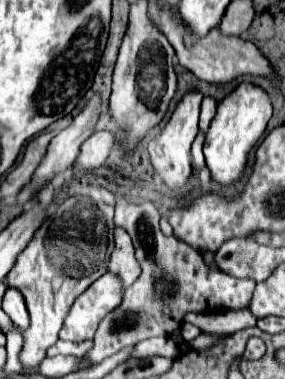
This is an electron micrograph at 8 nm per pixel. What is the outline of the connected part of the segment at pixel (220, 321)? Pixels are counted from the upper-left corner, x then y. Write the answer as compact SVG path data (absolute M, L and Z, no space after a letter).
M229 310L225 314L197 314L187 312L185 322L199 326L203 332L217 332L217 334L233 334L237 330L255 326L255 316L247 310Z

